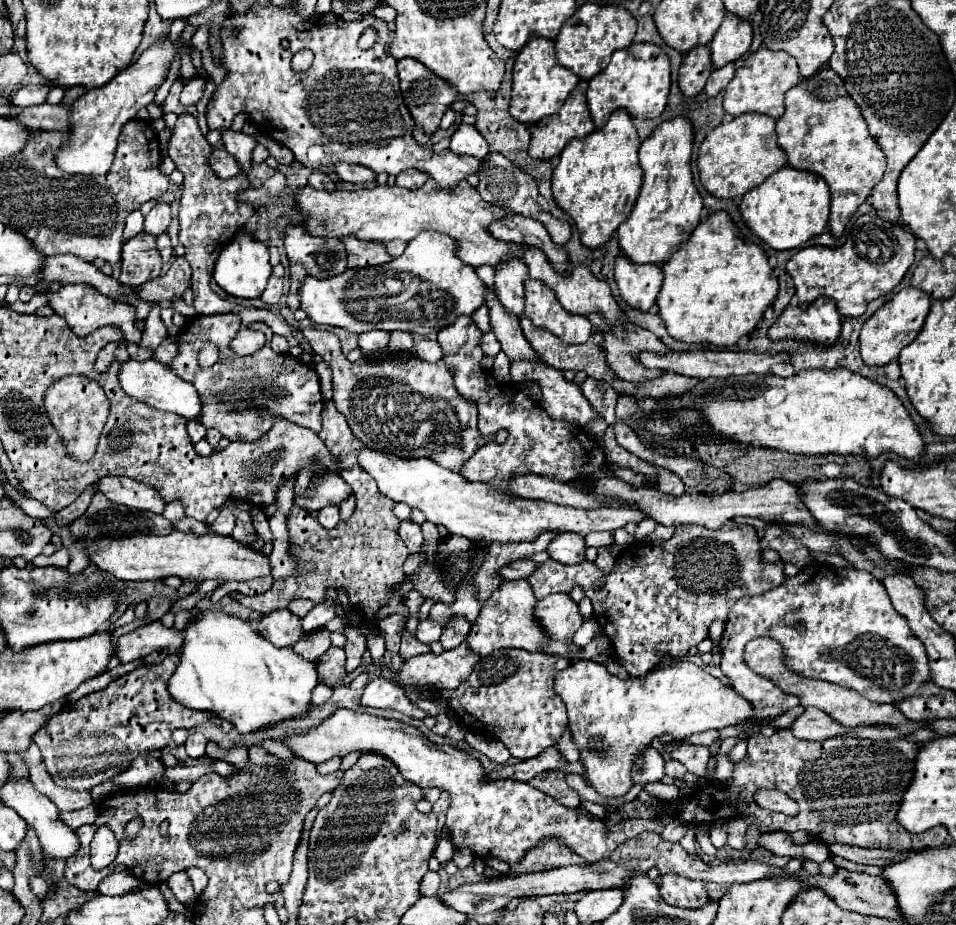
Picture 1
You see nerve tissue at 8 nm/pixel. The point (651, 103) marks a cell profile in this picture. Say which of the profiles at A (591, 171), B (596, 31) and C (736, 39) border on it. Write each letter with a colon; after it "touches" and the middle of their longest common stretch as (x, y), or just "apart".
A: touches (613, 111)
B: touches (610, 60)
C: apart

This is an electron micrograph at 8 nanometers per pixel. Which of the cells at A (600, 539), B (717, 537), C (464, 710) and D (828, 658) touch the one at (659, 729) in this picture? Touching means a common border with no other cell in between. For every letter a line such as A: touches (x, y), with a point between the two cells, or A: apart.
A: apart
B: touches (658, 667)
C: touches (559, 695)
D: touches (740, 694)

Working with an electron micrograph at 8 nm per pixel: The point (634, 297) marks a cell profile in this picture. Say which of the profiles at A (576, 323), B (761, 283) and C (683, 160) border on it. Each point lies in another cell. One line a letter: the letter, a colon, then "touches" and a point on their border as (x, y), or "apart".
A: apart
B: touches (660, 286)
C: touches (639, 262)

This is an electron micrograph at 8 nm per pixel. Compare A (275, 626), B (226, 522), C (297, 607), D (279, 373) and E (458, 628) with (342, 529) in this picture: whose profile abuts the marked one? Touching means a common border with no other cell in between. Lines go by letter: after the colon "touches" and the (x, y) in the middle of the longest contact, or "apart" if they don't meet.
A: touches (275, 611)
B: apart
C: touches (303, 598)
D: touches (320, 418)
E: apart

